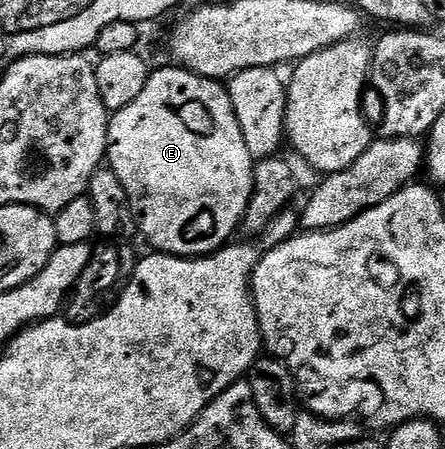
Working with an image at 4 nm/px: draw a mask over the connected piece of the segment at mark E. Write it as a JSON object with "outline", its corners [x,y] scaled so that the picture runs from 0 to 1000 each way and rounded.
{"outline":[[[389,151],[391,156],[353,156],[339,163],[333,187],[324,187],[324,205],[288,232],[288,241],[254,247],[247,267],[247,292],[238,314],[238,347],[245,376],[270,392],[270,410],[279,410],[279,428],[288,428],[292,461],[301,465],[306,512],[339,539],[344,555],[360,566],[391,566],[400,575],[443,575],[447,570],[476,570],[519,537],[526,519],[537,519],[544,486],[566,437],[571,416],[571,354],[557,339],[557,321],[548,321],[548,294],[539,294],[539,267],[530,267],[530,249],[521,241],[517,203],[497,180],[476,174],[454,174],[434,165],[429,156]]]}

